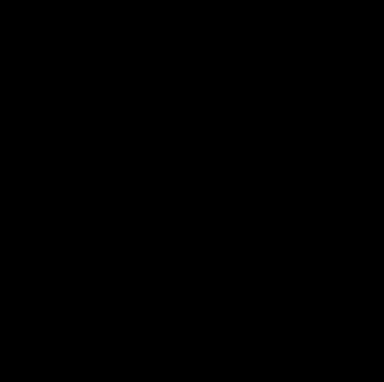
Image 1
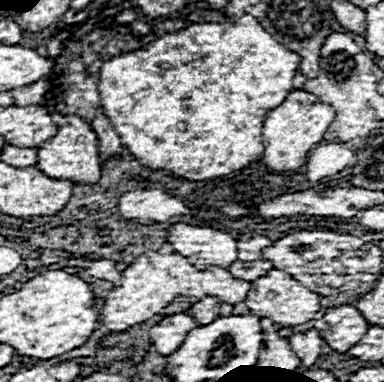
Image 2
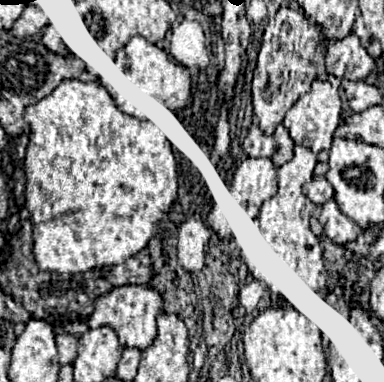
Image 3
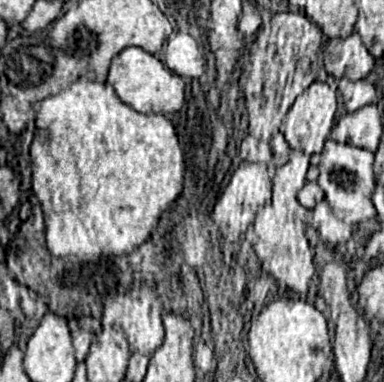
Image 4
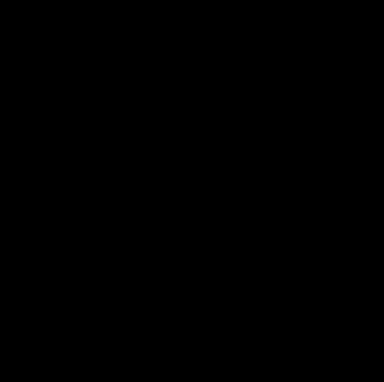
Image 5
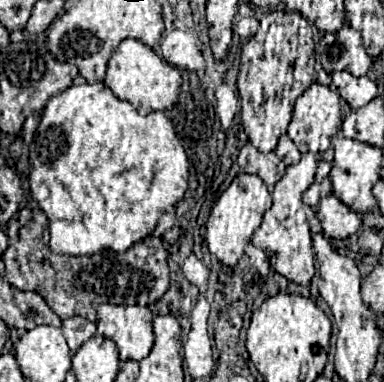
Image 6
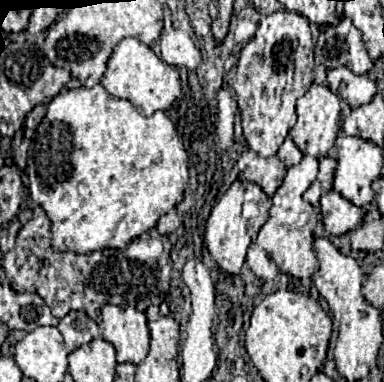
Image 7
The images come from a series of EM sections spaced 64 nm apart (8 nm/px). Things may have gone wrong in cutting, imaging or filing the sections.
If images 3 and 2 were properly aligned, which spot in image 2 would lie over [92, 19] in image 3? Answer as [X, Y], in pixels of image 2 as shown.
[341, 61]

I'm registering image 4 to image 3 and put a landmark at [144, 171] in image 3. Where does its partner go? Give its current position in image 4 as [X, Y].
[150, 164]

